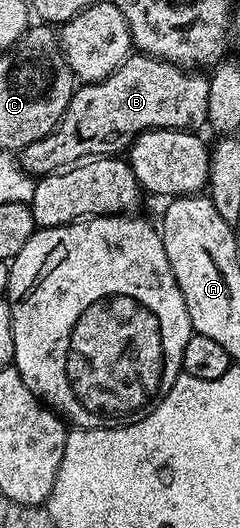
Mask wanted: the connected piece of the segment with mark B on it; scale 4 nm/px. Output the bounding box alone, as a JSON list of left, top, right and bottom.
[18,55,209,179]

